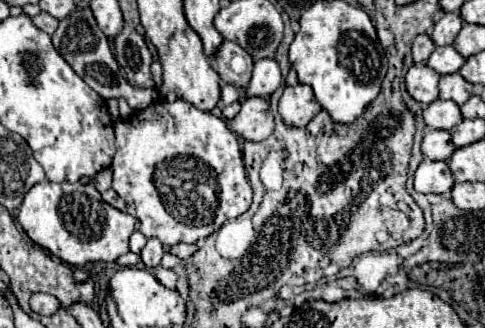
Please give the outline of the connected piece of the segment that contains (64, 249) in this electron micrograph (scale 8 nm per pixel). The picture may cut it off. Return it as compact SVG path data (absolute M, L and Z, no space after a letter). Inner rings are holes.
M51 181L37 183L29 189L17 211L17 221L37 245L45 247L63 263L73 267L93 261L117 261L129 251L129 237L137 225L133 215L105 203L101 193L91 183Z

